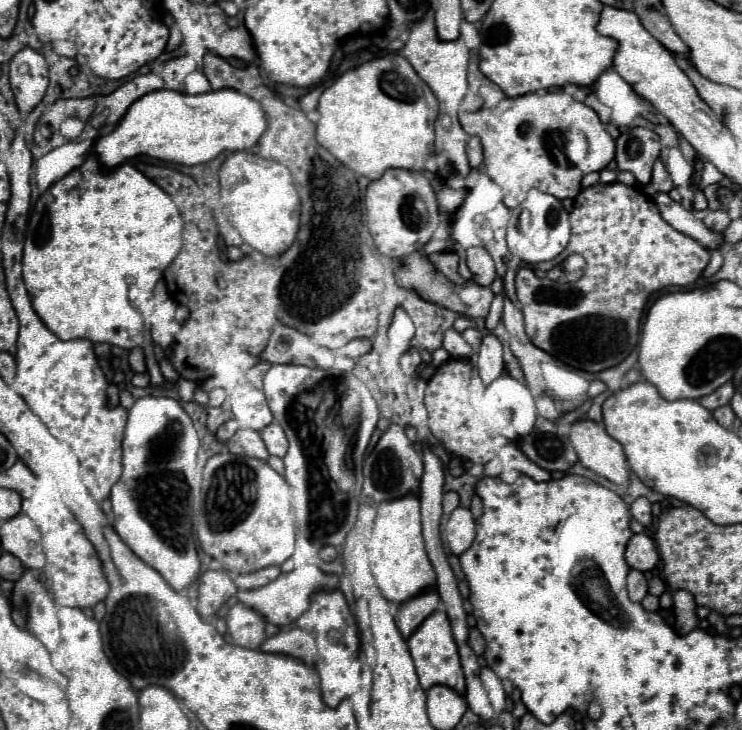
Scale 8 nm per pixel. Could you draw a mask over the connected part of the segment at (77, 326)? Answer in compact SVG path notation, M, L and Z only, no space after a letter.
M88 156L78 170L50 186L50 194L54 194L50 206L42 206L42 202L34 206L38 214L30 214L24 240L22 276L36 314L60 340L88 338L120 348L142 348L148 358L148 370L152 370L148 372L152 386L164 384L164 376L152 356L148 320L154 310L152 290L162 278L162 268L174 260L182 246L184 222L176 204L134 166L122 164L108 170L94 156Z

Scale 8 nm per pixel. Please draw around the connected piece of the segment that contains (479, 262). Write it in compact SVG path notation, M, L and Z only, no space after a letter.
M482 246L468 248L466 250L466 260L468 260L468 268L470 268L476 284L490 286L494 282L496 268L494 268L494 260L488 254L486 248L482 248Z

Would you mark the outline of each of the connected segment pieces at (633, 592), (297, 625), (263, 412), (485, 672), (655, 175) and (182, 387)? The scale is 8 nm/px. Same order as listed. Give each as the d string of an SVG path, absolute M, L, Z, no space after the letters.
M630 570L628 574L628 594L632 602L640 602L648 592L648 582L646 576L640 570Z
M322 590L312 596L310 608L292 624L284 626L276 636L268 638L260 650L274 654L288 654L316 666L322 680L322 698L328 706L338 706L344 698L352 696L360 688L362 668L358 660L358 632L354 616L348 610L344 594L340 590Z
M250 390L242 398L238 398L232 404L232 414L240 424L240 428L252 428L252 430L262 430L274 420L262 390Z
M482 668L480 672L480 680L488 692L488 698L492 702L492 708L496 714L500 714L504 708L506 708L506 692L502 688L502 682L500 678L490 670L490 668Z
M656 160L654 172L652 172L652 180L644 186L644 192L654 198L654 196L658 196L662 192L670 192L670 190L672 190L670 174L666 172L666 166L662 164L662 160Z
M180 378L180 380L178 380L178 394L180 394L182 402L190 402L194 390L196 390L196 382L186 380L186 378Z

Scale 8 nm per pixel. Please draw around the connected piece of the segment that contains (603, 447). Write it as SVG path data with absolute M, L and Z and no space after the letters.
M588 420L588 422L576 422L572 426L570 442L578 454L578 460L584 468L608 478L612 484L628 486L630 470L626 464L626 456L622 446L606 434L606 430Z

